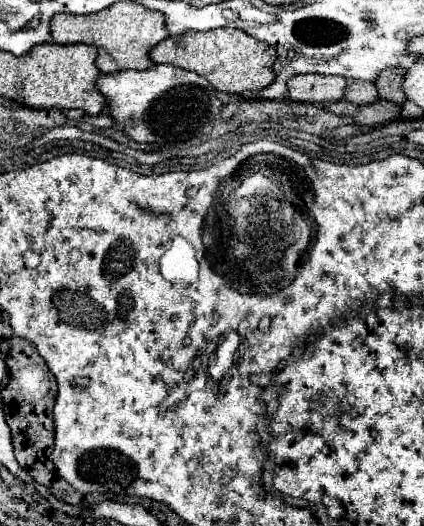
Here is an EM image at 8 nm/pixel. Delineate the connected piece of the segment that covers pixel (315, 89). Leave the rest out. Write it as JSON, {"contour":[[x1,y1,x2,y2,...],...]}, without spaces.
{"contour":[[298,74,288,80,288,96,296,102,338,102,344,96,346,78,322,74]]}

